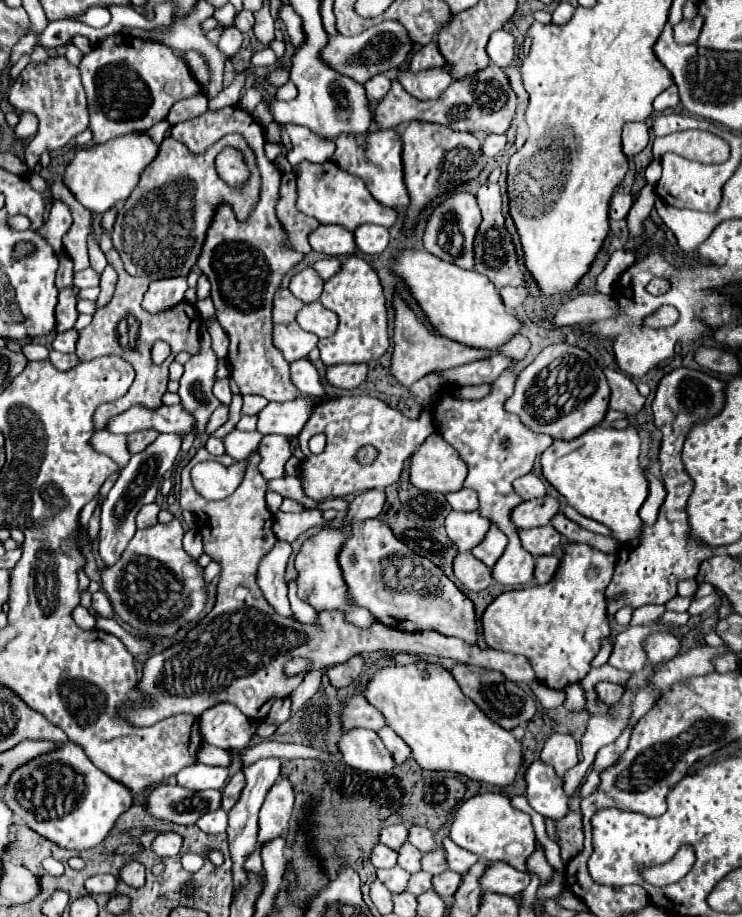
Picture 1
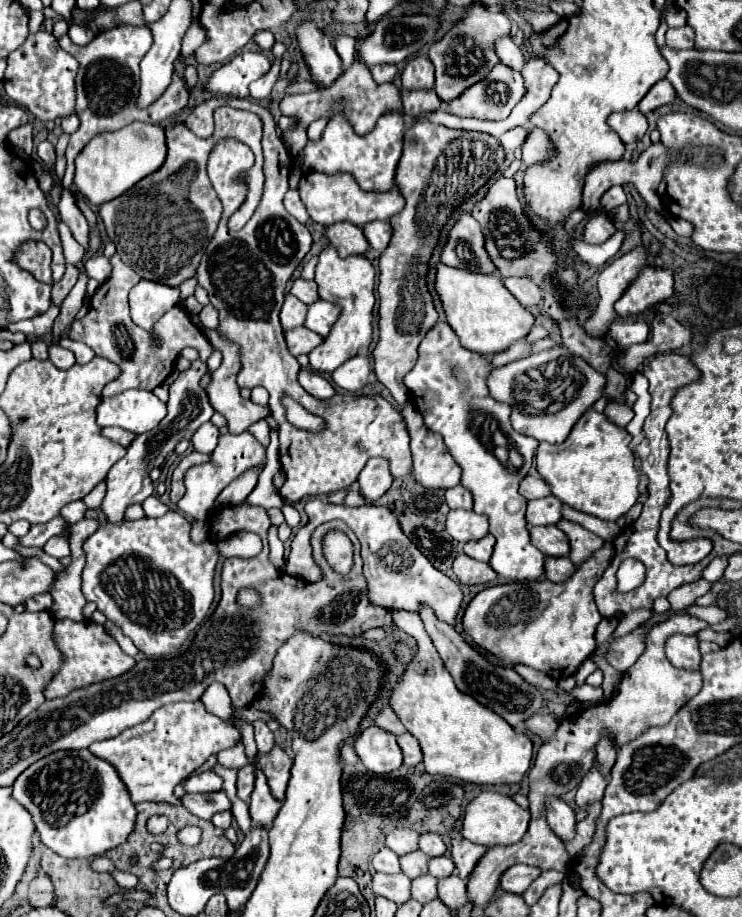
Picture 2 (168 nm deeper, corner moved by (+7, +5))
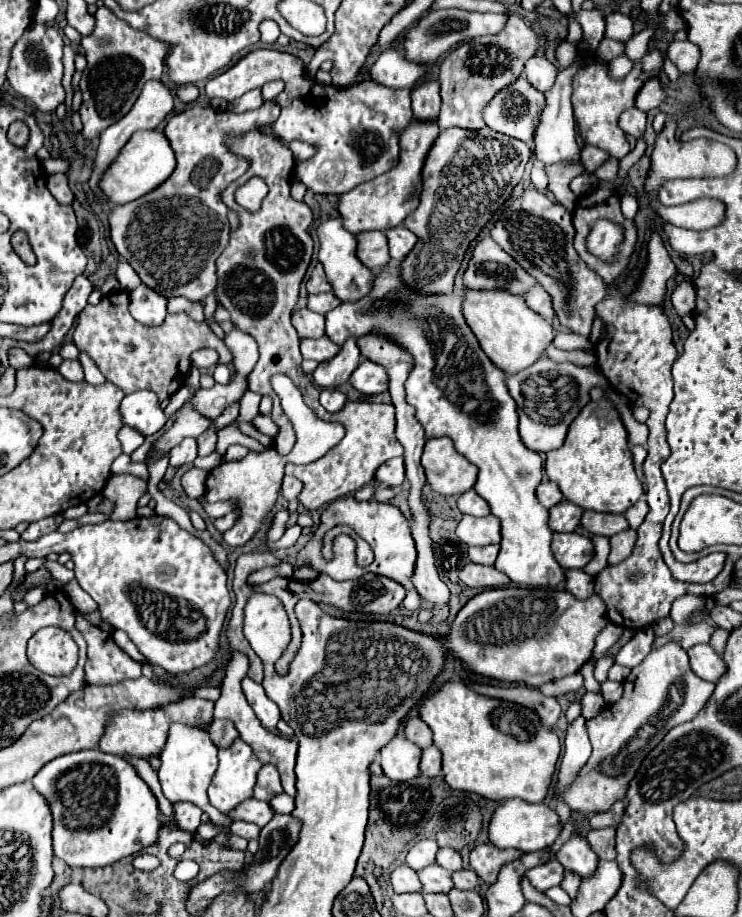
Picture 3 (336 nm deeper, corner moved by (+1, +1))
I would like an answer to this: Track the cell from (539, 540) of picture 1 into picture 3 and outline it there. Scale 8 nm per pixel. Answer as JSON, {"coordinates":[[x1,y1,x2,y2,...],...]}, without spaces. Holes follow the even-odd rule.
{"coordinates":[[578,532,554,534,552,550,564,570,582,570,594,558,592,540]]}

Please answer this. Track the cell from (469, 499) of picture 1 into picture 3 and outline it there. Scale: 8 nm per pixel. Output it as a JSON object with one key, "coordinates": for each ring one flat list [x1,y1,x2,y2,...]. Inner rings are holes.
{"coordinates":[[468,490,458,498,458,508,462,514,472,514,472,516,488,516,490,508,484,498,476,494,476,490]]}

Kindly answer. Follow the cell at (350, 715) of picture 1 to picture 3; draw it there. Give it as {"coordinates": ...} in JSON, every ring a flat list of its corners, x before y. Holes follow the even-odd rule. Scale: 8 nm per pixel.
{"coordinates":[[412,710,406,720,406,738,420,748,432,746,432,730,428,728,428,724,424,724,424,720,420,720,418,710]]}

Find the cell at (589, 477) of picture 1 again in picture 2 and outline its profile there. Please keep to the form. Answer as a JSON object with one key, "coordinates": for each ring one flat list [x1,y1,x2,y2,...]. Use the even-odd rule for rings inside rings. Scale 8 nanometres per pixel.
{"coordinates":[[590,408,560,446,540,442,536,450,536,470,562,504,612,522,624,516,640,496,634,454,628,448,630,440,632,436,626,428,612,424,604,414]]}

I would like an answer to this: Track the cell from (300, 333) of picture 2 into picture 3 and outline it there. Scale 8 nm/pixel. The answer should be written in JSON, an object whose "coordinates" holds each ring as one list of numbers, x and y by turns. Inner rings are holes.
{"coordinates":[[328,336,324,338,304,338,300,340,300,352,304,358,310,358,310,360,316,360,316,362,326,362,326,360,332,360,336,354,338,354,340,346,334,344]]}

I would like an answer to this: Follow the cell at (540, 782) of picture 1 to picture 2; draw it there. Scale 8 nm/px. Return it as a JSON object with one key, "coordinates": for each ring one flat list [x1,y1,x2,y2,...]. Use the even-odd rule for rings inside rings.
{"coordinates":[[550,796,550,800,546,800,546,820,560,840,570,840,574,836,576,818,572,808,562,798]]}

